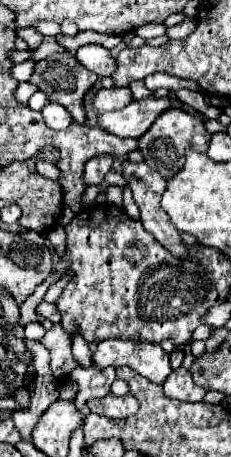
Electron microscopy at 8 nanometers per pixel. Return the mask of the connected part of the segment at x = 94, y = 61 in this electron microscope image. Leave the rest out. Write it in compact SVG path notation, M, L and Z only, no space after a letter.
M98 44L78 48L76 58L78 62L82 62L82 66L86 66L90 72L98 76L112 76L116 70L116 60L110 56L110 50Z

